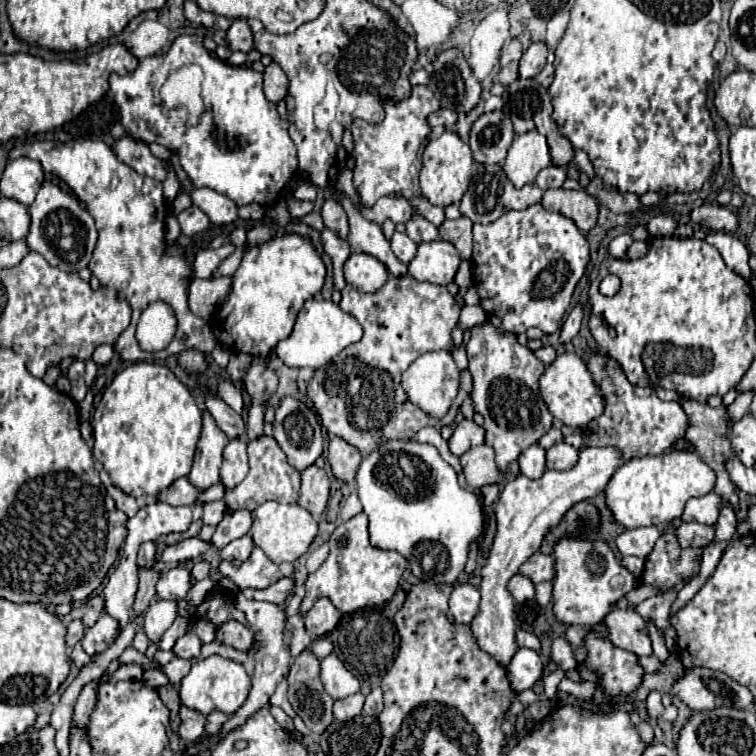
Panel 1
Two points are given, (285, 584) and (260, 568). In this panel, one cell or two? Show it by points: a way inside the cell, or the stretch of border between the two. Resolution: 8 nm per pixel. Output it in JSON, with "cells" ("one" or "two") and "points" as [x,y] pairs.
{"cells":"two","points":[[243,592],[247,589],[266,589],[287,575]]}

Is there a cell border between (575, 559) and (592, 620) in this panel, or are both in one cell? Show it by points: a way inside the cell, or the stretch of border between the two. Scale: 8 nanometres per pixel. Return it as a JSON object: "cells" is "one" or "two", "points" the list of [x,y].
{"cells":"one","points":[[593,620]]}

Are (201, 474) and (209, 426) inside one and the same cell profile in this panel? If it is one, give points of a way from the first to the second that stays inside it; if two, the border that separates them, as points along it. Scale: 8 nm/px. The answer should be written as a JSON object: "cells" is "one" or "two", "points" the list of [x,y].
{"cells":"one","points":[[206,450]]}

